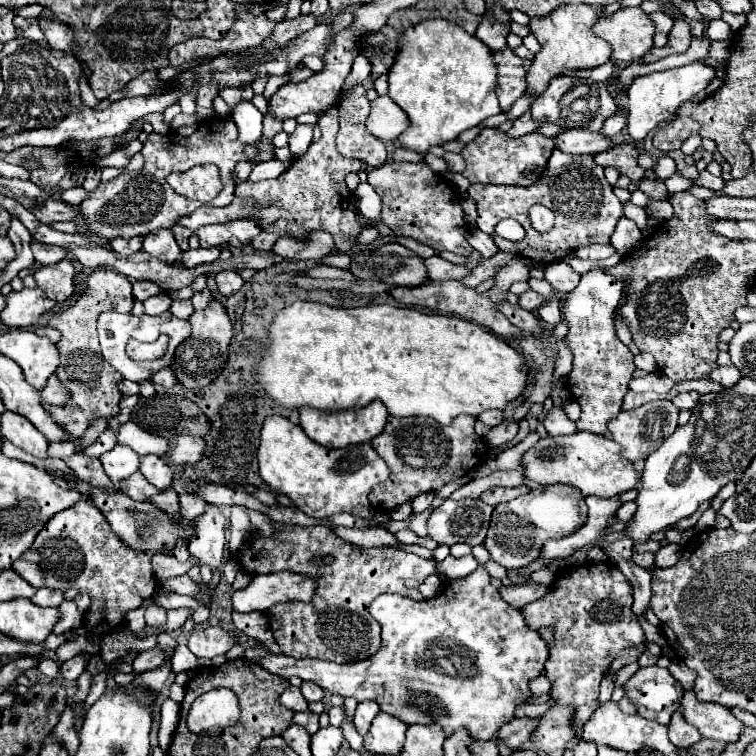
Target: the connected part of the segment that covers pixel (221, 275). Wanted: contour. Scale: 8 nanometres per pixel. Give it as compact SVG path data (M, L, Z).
M222 270L214 276L216 280L216 286L218 286L218 294L220 296L232 296L234 292L238 292L244 284L244 280L234 272L234 270Z

